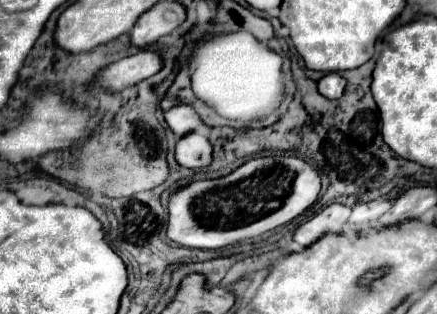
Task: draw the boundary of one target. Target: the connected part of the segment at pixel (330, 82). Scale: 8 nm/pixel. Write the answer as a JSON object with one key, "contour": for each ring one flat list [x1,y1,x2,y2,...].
{"contour":[[329,73,317,83,317,87,319,87,321,95,325,95,329,99,339,99,345,89,345,79,339,73]]}

